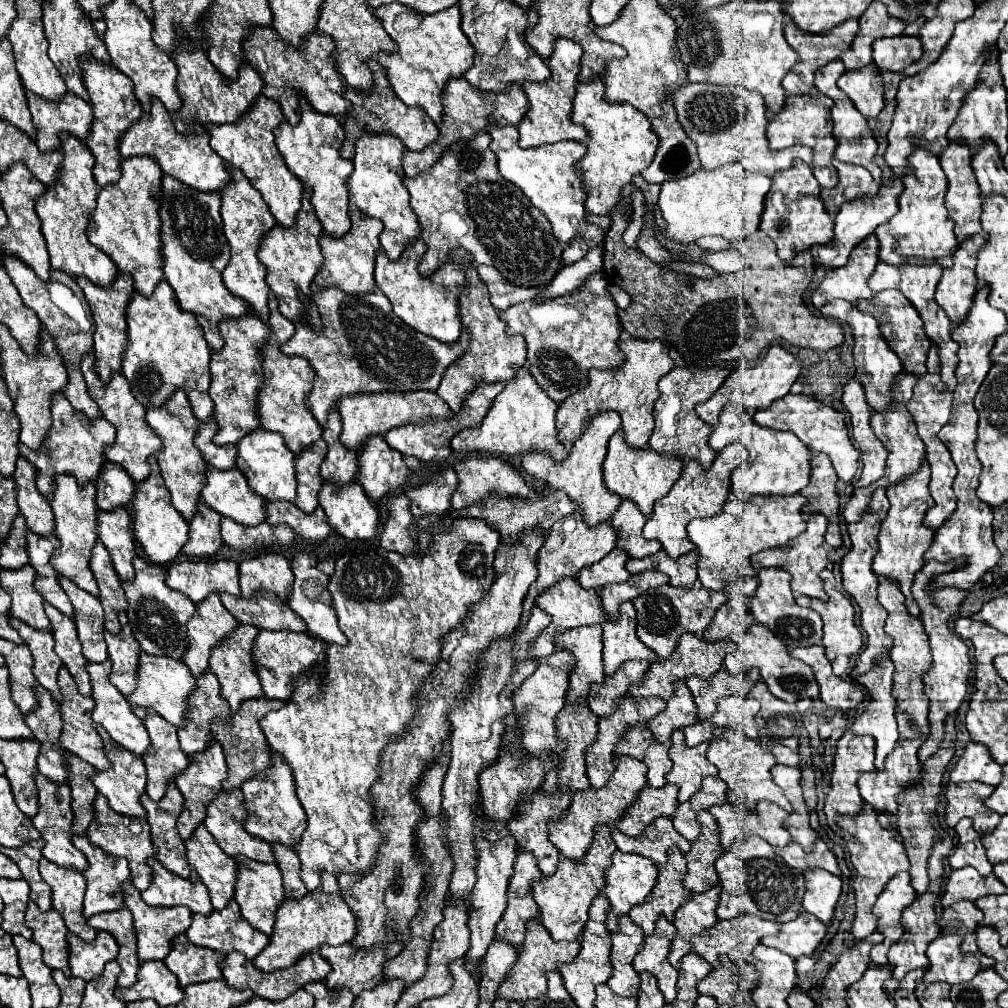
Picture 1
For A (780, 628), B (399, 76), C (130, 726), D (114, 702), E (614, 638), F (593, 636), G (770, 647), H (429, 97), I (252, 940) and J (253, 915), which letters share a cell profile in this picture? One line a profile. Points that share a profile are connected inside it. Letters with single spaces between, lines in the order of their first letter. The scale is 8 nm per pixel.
A
B H
C D
E
F
G
I
J

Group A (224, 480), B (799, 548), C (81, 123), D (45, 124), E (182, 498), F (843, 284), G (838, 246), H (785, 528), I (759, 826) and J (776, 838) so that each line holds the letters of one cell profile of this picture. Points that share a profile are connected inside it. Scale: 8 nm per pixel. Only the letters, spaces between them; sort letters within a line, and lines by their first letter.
A
B
C D
E
F
G
H
I J

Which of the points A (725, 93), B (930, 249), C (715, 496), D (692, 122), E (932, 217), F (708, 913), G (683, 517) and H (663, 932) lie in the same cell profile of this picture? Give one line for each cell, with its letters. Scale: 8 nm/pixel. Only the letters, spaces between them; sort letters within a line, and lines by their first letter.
A D
B E
C G
F
H

